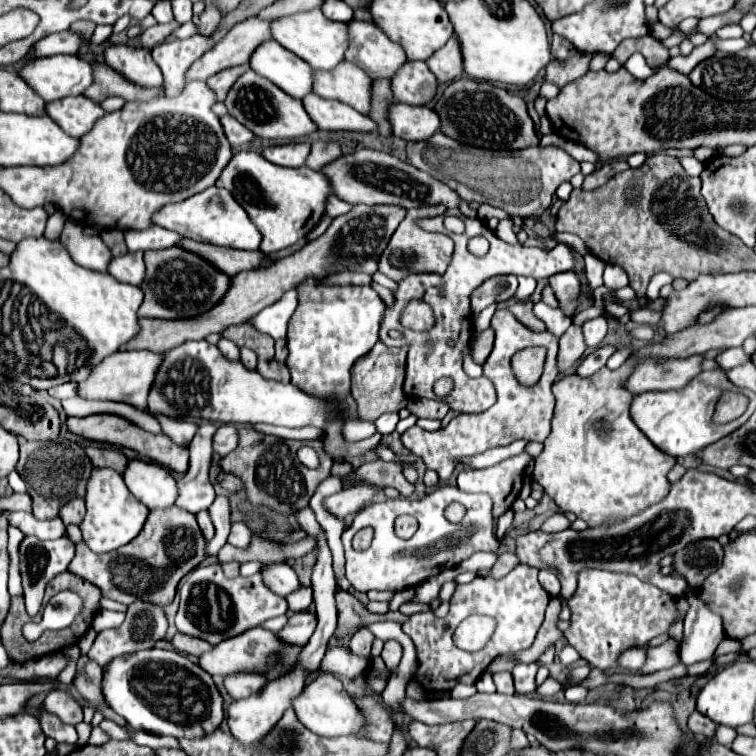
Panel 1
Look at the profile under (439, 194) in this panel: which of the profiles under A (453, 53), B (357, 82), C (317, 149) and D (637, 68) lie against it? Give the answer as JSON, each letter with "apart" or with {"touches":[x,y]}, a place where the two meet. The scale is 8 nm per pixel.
{"A":"apart","B":"apart","C":{"touches":[330,161]},"D":"apart"}

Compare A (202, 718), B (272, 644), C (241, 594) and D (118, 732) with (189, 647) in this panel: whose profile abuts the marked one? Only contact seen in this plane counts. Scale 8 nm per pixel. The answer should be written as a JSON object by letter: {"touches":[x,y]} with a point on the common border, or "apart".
{"A":{"touches":[185,654]},"B":{"touches":[204,652]},"C":{"touches":[196,636]},"D":"apart"}

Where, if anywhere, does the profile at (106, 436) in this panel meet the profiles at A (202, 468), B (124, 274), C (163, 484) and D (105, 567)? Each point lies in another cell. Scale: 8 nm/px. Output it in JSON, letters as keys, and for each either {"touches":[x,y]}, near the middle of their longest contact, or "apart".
{"A":{"touches":[189,460]},"B":"apart","C":{"touches":[158,463]},"D":"apart"}

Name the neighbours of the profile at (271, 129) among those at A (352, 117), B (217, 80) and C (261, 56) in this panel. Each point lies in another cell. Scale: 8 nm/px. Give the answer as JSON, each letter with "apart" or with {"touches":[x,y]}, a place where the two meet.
{"A":{"touches":[308,115]},"B":{"touches":[234,82]},"C":{"touches":[275,84]}}

